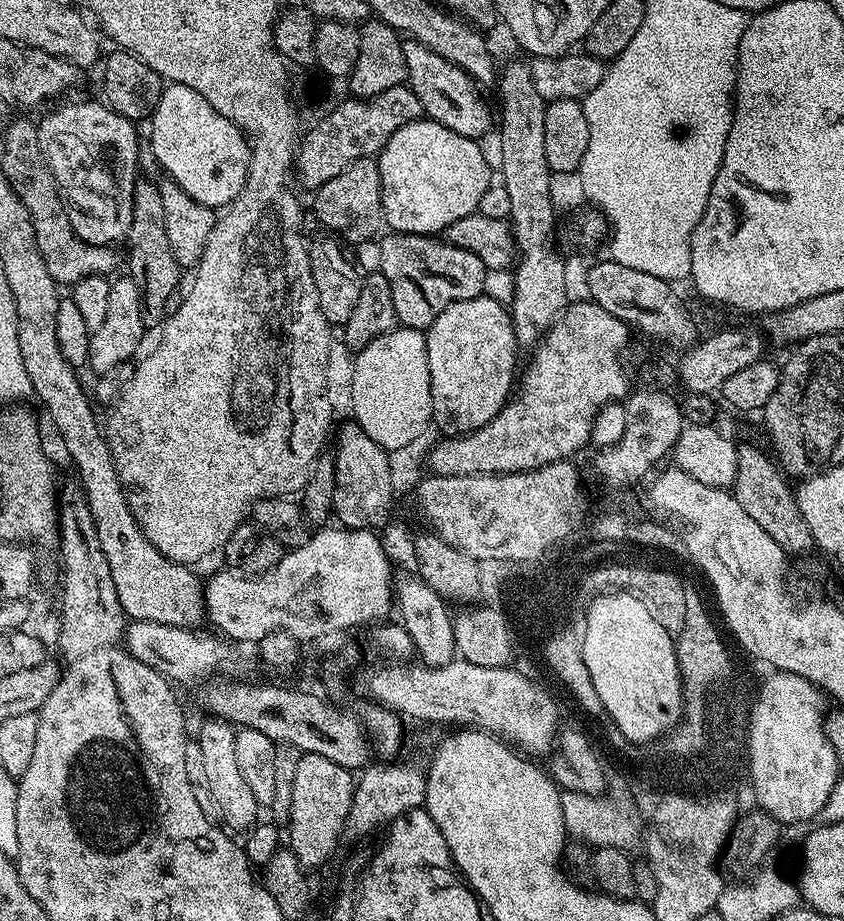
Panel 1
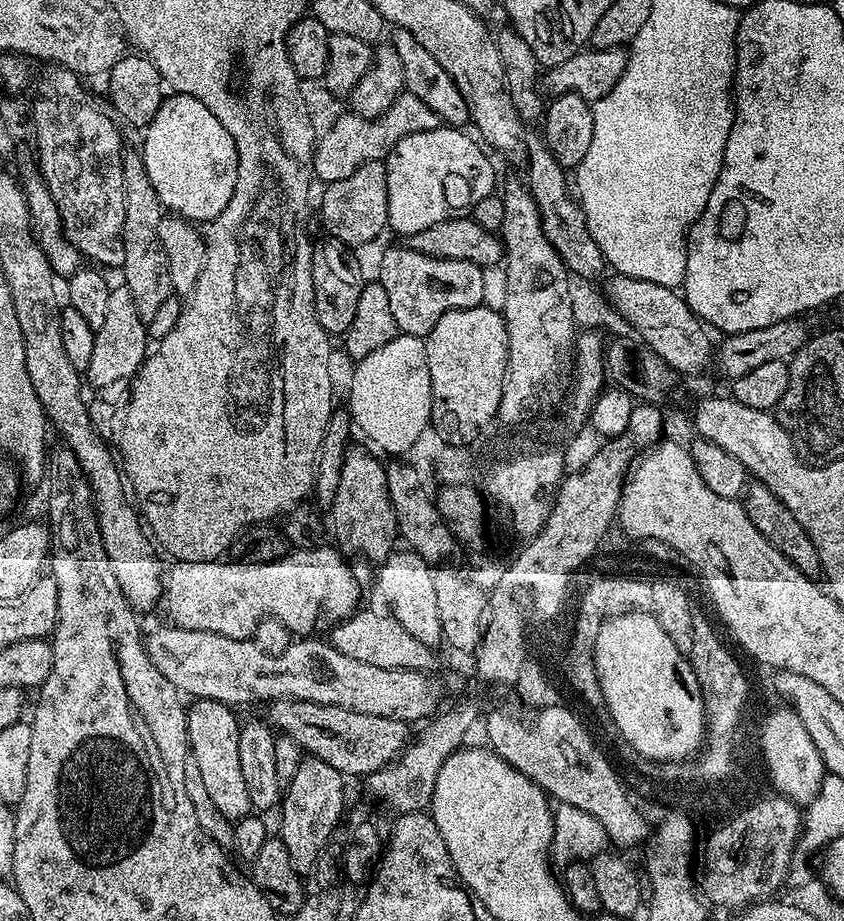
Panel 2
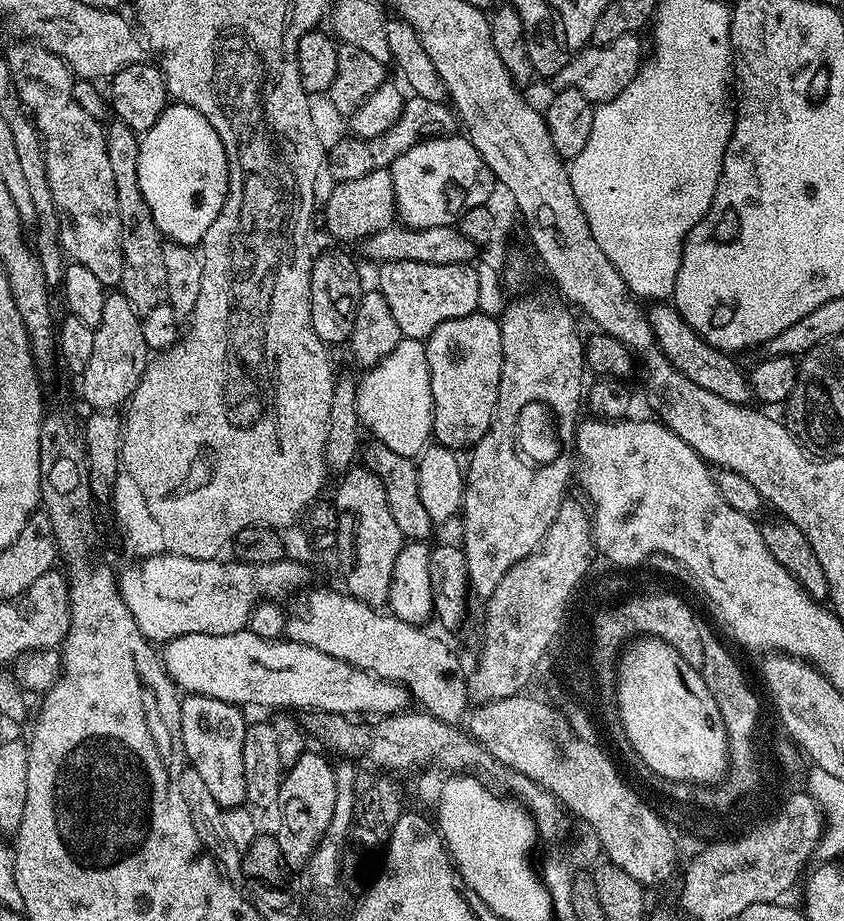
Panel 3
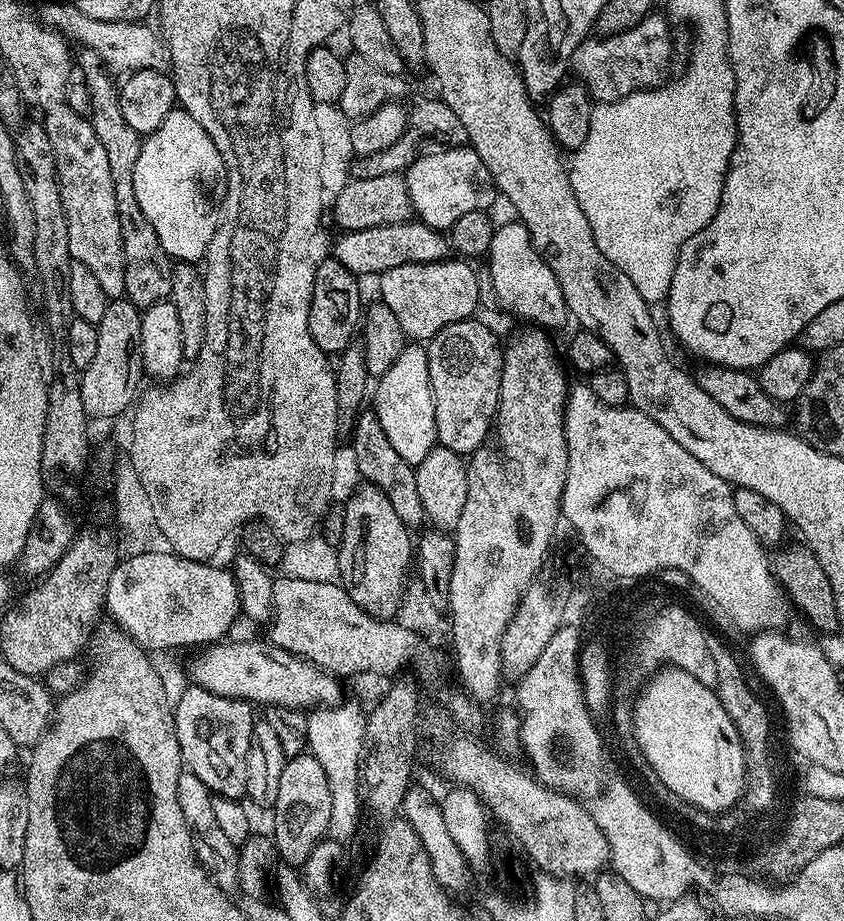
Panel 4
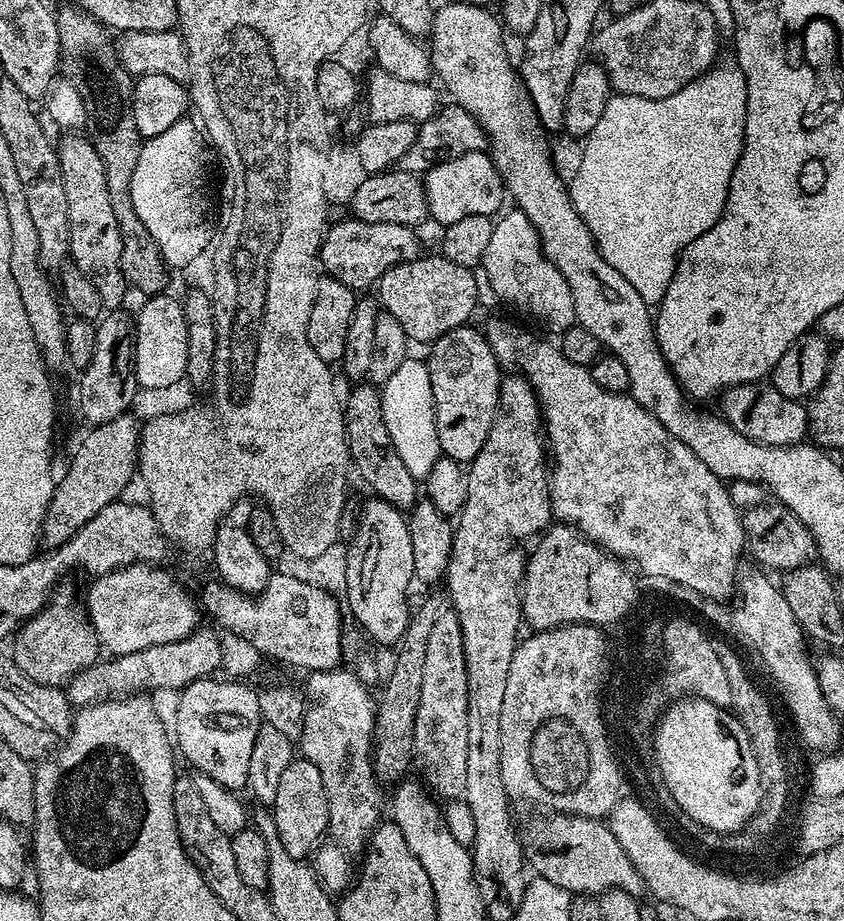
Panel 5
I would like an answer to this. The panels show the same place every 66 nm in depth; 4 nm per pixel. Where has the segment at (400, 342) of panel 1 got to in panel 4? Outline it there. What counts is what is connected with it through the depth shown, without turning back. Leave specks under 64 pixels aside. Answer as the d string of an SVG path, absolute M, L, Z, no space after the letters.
M416 342L405 346L402 354L398 354L398 362L375 381L374 396L375 392L374 411L378 422L382 422L382 430L386 430L386 438L390 438L390 446L394 446L408 464L418 465L438 444L427 347Z

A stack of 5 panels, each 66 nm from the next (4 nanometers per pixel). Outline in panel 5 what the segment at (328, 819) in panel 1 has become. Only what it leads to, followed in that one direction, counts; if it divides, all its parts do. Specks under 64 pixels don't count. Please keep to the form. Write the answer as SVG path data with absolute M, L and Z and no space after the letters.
M303 758L289 759L282 778L278 778L278 795L270 806L270 818L276 824L276 833L282 850L290 858L307 861L316 852L328 831L328 803L318 766Z

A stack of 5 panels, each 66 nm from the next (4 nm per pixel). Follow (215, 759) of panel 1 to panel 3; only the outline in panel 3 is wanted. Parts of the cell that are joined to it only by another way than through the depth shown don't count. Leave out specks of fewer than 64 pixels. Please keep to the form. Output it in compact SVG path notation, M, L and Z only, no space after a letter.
M188 694L180 701L180 729L187 763L194 770L198 770L198 775L206 781L206 786L210 789L214 802L218 802L221 809L241 807L248 798L246 766L242 766L242 742L246 742L248 724L240 712L243 711L237 705L222 702L218 698Z

